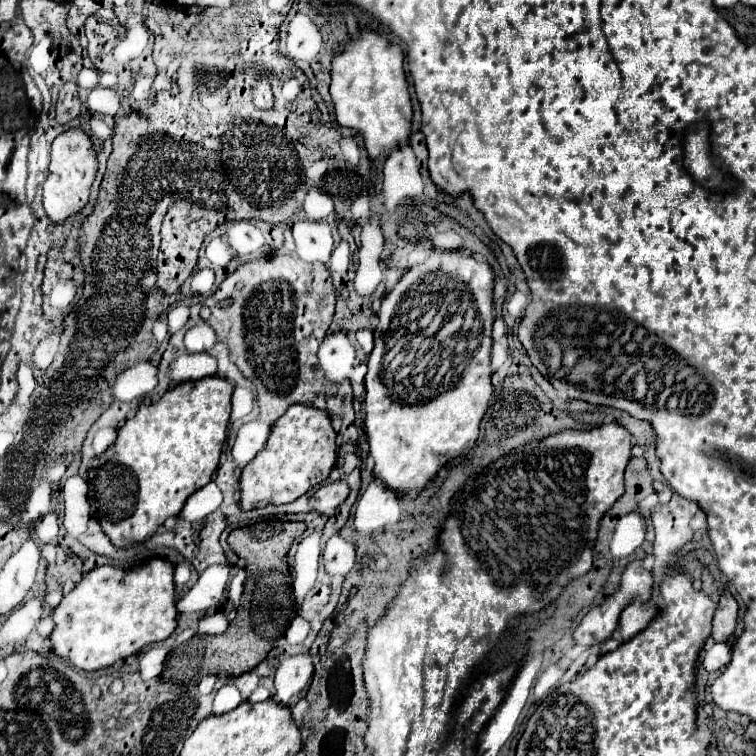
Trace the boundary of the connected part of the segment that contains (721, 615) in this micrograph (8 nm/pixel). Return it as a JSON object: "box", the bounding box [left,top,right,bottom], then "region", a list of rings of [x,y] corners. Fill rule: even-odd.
{"box":[713,592,737,642],"region":[[[723,592],[719,596],[719,604],[717,604],[717,610],[715,610],[715,616],[713,616],[713,640],[715,642],[727,642],[729,636],[733,636],[735,632],[735,626],[737,626],[737,602],[733,598],[731,592]]]}

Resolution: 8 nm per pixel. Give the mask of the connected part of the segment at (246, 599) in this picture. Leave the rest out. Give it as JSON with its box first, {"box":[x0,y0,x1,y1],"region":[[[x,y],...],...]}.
{"box":[173,522,305,684],"region":[[[265,522],[237,528],[229,534],[229,546],[245,560],[245,590],[237,608],[235,620],[225,634],[203,636],[195,634],[189,642],[173,648],[173,682],[189,684],[209,674],[239,676],[253,670],[265,660],[277,638],[285,634],[291,620],[297,614],[297,604],[291,588],[291,574],[287,564],[287,552],[297,536],[305,532],[303,522]]]}

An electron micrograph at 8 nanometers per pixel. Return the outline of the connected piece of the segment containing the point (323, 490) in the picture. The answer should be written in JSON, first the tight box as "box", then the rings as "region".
{"box":[309,480,349,514],"region":[[[335,480],[321,486],[309,502],[319,514],[331,514],[339,504],[345,502],[345,496],[349,496],[349,484],[345,484],[345,480]]]}

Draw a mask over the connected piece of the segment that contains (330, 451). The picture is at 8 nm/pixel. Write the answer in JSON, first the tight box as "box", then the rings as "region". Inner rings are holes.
{"box":[241,406,337,510],"region":[[[289,406],[289,410],[273,424],[267,446],[245,466],[241,474],[241,508],[253,510],[267,504],[289,504],[313,486],[329,478],[337,460],[335,430],[331,416],[315,406]]]}

